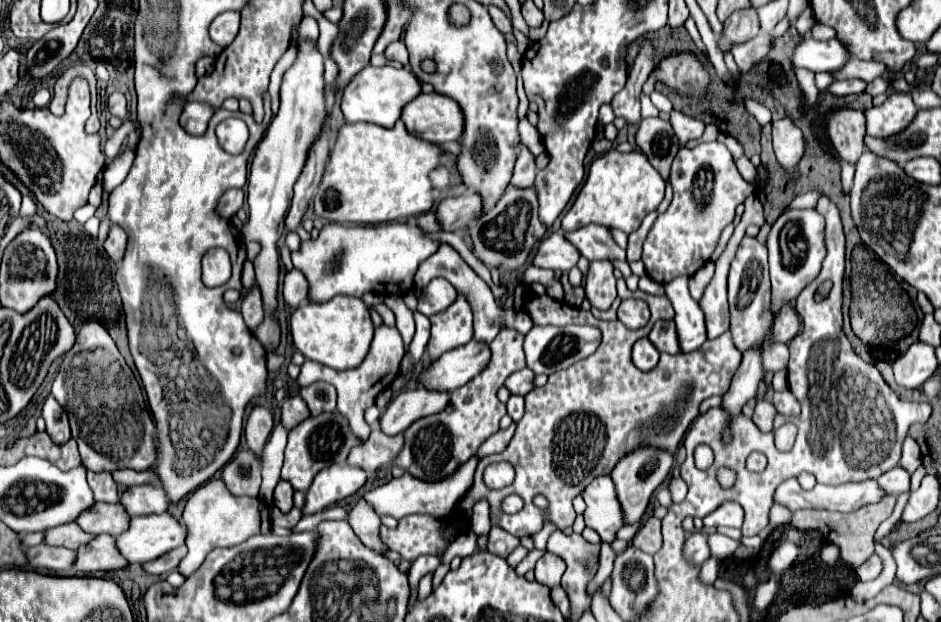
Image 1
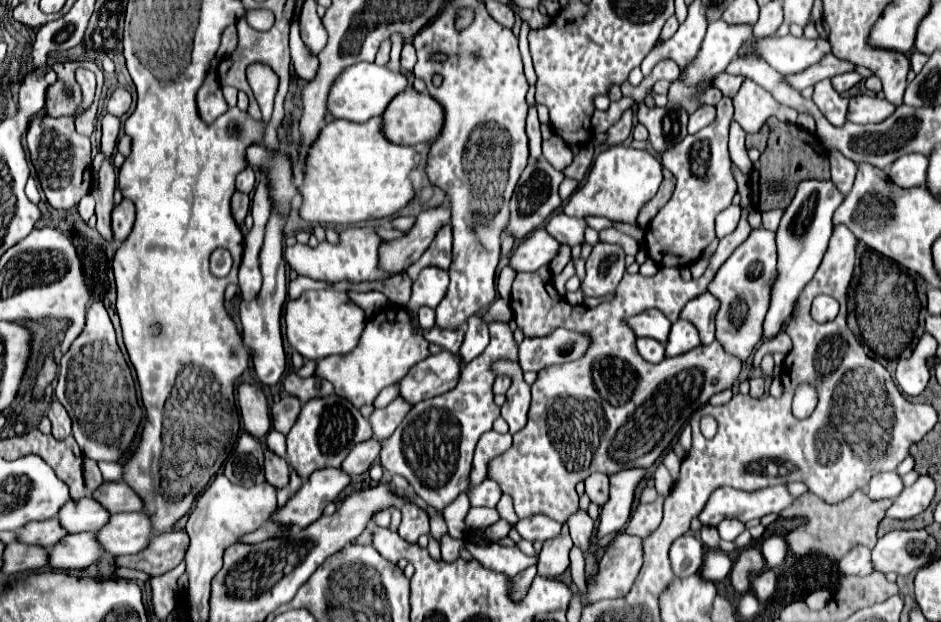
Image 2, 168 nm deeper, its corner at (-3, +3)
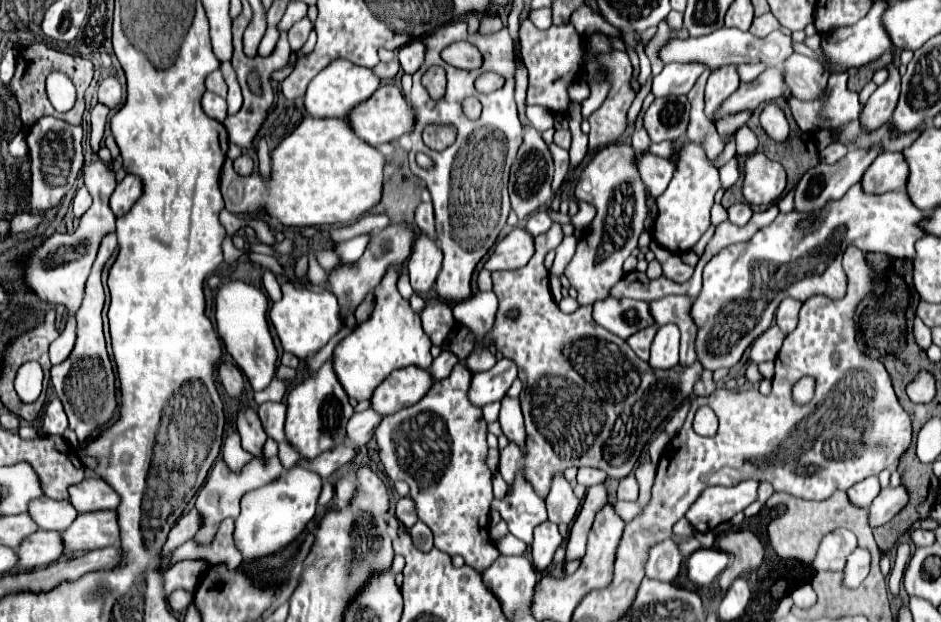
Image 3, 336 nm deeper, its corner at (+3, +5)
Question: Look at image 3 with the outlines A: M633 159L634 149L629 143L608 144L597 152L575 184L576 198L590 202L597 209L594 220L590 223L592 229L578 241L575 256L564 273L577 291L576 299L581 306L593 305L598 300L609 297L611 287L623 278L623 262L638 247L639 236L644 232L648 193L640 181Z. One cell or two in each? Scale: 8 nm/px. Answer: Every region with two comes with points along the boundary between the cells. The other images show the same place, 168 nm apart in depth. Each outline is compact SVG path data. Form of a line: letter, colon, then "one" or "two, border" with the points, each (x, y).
A: one

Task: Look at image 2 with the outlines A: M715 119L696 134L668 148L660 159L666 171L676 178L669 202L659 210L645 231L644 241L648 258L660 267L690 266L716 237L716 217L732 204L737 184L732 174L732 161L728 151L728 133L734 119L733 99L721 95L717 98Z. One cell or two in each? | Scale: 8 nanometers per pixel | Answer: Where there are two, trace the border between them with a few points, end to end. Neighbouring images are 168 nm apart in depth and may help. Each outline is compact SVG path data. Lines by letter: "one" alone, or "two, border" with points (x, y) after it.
A: one

